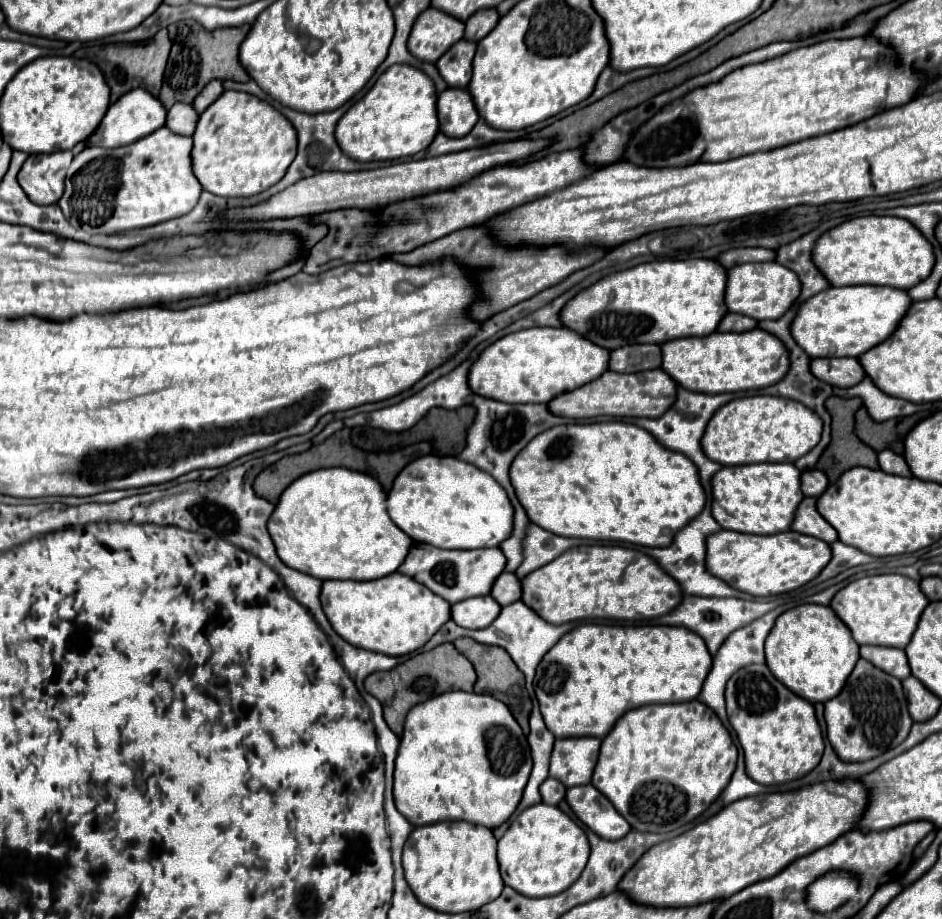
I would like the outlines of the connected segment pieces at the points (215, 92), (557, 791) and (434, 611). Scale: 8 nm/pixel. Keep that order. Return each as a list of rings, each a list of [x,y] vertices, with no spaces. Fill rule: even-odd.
[[[211,81],[197,97],[195,97],[195,101],[193,101],[193,109],[197,111],[197,113],[203,113],[219,95],[223,93],[223,87],[221,87],[221,81]]]
[[[547,779],[543,785],[541,785],[541,797],[543,797],[543,803],[547,805],[559,805],[559,801],[565,799],[565,785],[561,785],[557,779]]]
[[[395,571],[375,581],[323,581],[321,605],[333,629],[355,647],[401,657],[423,647],[451,619],[451,605]]]

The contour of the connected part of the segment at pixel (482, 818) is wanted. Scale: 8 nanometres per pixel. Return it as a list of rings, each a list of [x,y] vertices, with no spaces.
[[[449,691],[415,705],[407,713],[399,755],[395,759],[395,807],[405,819],[411,821],[411,825],[469,821],[495,829],[515,813],[531,769],[533,759],[529,743],[503,701],[493,695]]]

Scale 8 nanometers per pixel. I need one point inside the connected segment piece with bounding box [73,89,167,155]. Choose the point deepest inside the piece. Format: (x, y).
(137, 113)

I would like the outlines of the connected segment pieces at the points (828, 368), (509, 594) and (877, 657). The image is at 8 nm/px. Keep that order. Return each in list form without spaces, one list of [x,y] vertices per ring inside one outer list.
[[[825,357],[811,361],[811,373],[835,387],[853,387],[861,383],[867,373],[855,357]]]
[[[501,573],[501,575],[497,577],[493,589],[491,589],[493,599],[495,599],[501,607],[505,607],[505,605],[521,599],[521,593],[523,593],[523,589],[521,589],[521,579],[519,579],[515,573]]]
[[[865,645],[865,647],[861,647],[861,657],[865,661],[877,665],[877,669],[881,669],[881,671],[885,671],[885,673],[901,679],[901,681],[911,675],[907,655],[905,655],[903,649]]]

